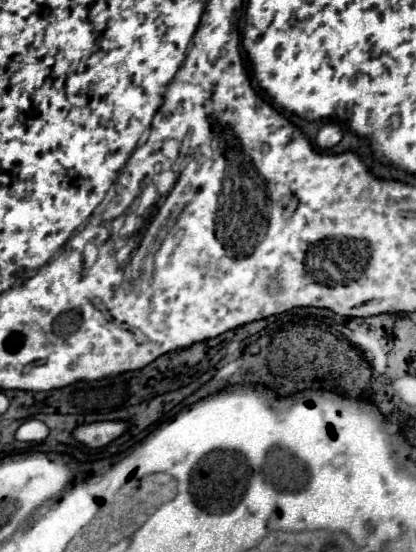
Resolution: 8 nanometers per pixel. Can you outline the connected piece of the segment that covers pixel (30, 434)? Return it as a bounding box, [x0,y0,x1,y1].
[16,420,50,442]

